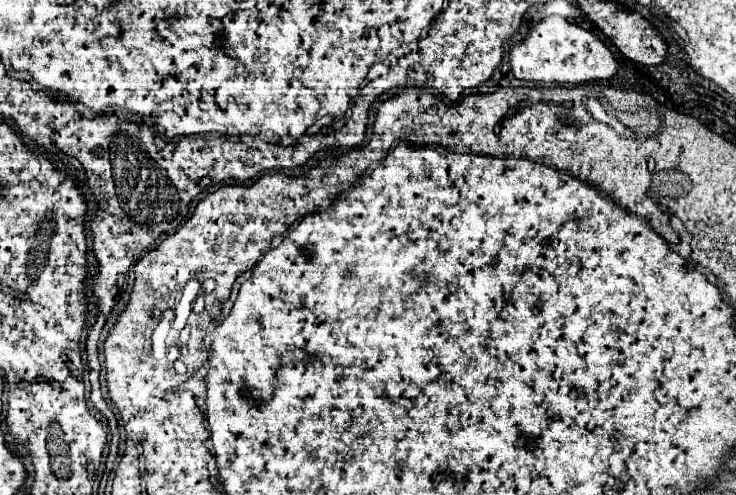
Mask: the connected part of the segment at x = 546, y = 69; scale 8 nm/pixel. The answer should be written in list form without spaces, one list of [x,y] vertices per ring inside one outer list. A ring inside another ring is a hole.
[[[550,15],[544,21],[536,23],[530,35],[512,47],[510,51],[510,67],[514,77],[540,81],[540,83],[572,83],[580,85],[596,79],[612,79],[618,73],[618,63],[612,51],[590,31],[568,23],[560,15]],[[548,27],[554,27],[548,33]]]

